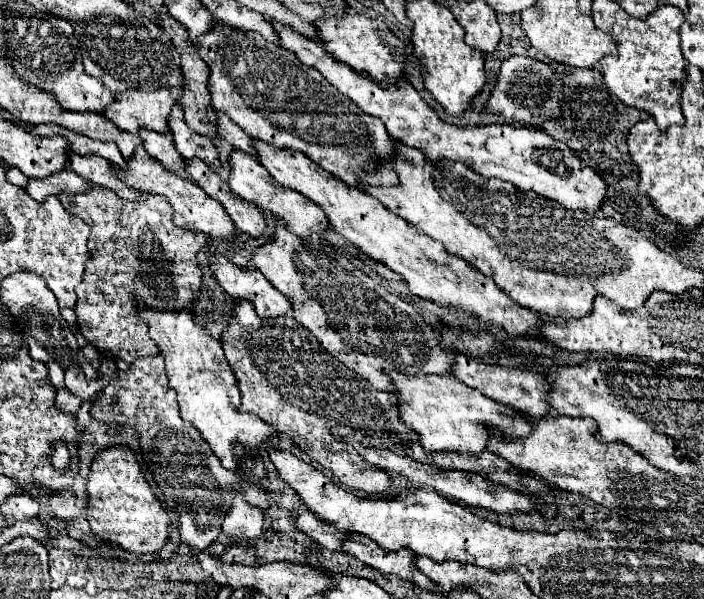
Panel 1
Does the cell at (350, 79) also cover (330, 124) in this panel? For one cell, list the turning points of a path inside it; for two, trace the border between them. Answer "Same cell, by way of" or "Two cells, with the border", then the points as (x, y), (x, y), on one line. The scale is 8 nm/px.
Two cells, with the border (313, 67), (314, 70), (317, 70), (325, 77), (326, 82), (329, 82), (330, 86), (335, 87), (337, 91), (352, 99), (361, 111), (377, 117)

